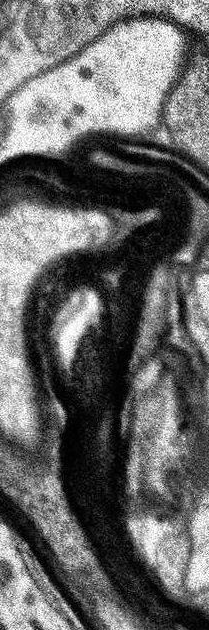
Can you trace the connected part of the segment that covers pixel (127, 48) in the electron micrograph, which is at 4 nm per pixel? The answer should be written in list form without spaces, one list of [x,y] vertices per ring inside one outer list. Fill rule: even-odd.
[[[160,18],[117,23],[75,57],[32,79],[36,95],[32,95],[28,115],[32,115],[32,135],[36,135],[33,153],[43,156],[46,145],[66,141],[83,144],[92,139],[88,131],[131,134],[152,127],[157,115],[163,114],[165,92],[186,71],[187,37],[185,29],[175,23],[160,27]],[[100,51],[108,51],[104,63],[100,63]],[[84,91],[100,91],[100,95],[84,95]]]

